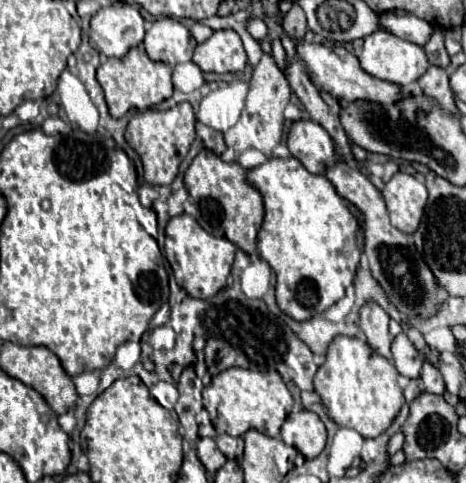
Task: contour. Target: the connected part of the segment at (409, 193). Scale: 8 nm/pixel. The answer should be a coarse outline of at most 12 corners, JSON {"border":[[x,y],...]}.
{"border":[[405,172],[385,184],[391,224],[405,234],[419,226],[425,184]]}

